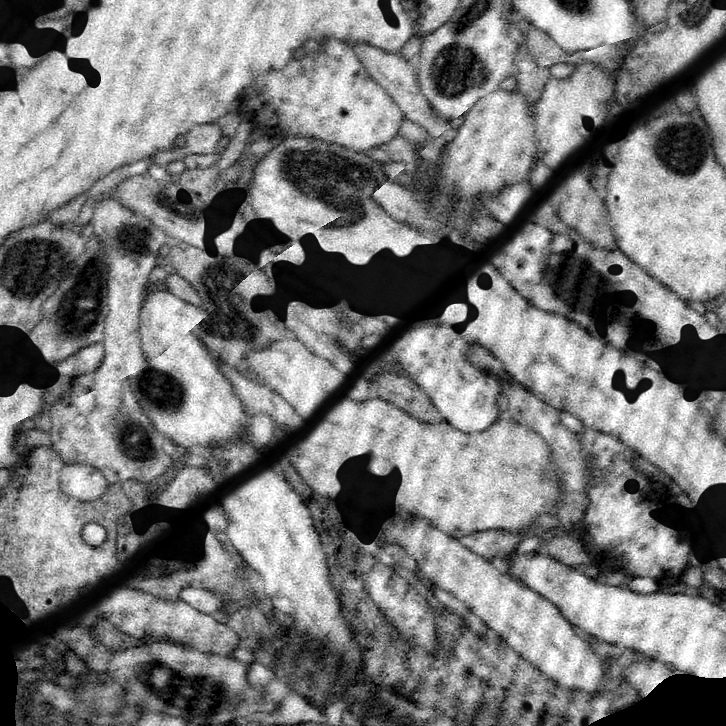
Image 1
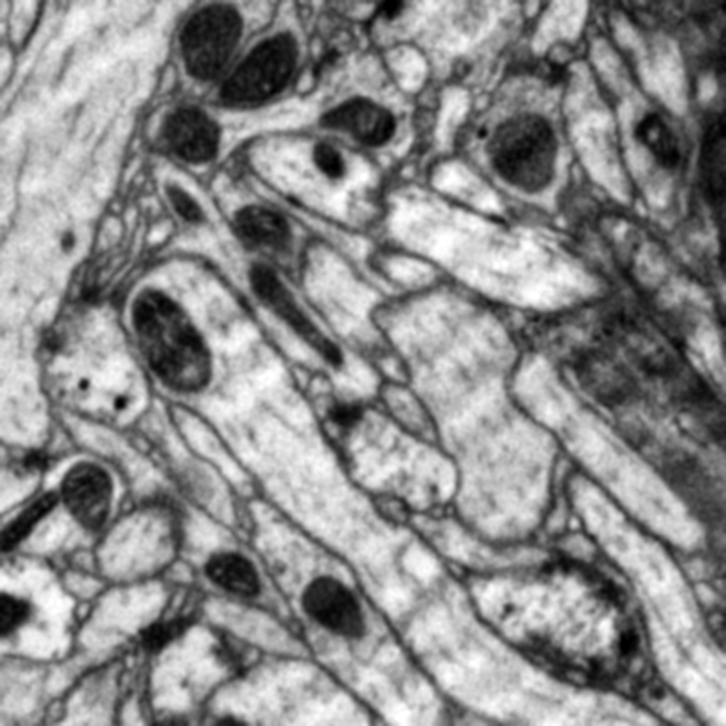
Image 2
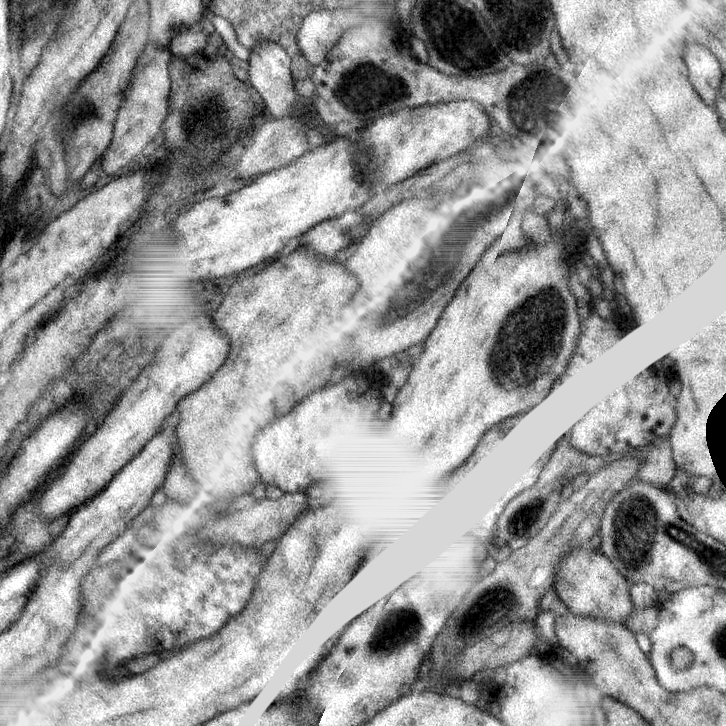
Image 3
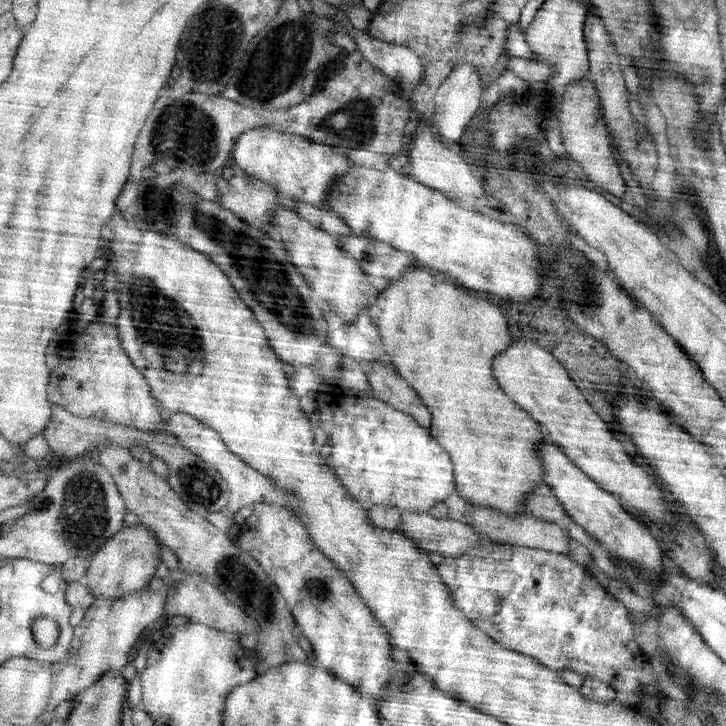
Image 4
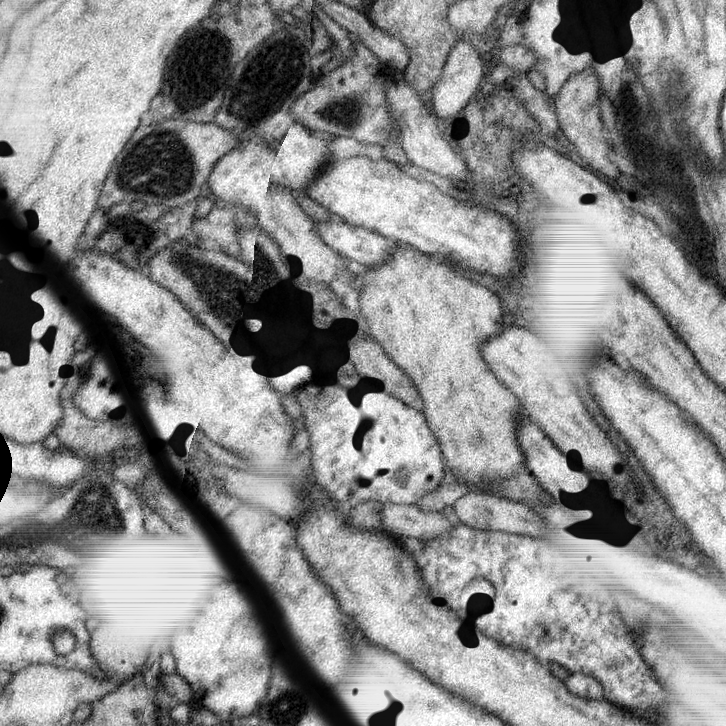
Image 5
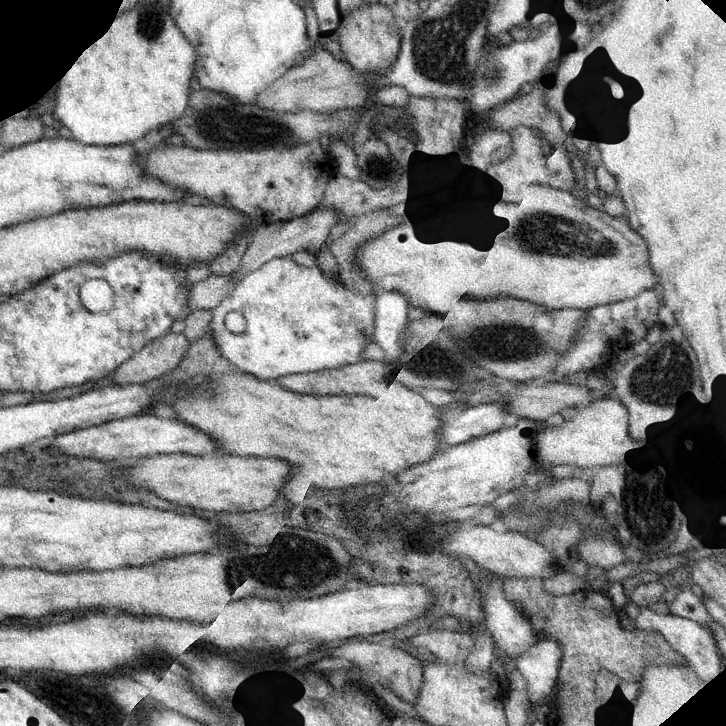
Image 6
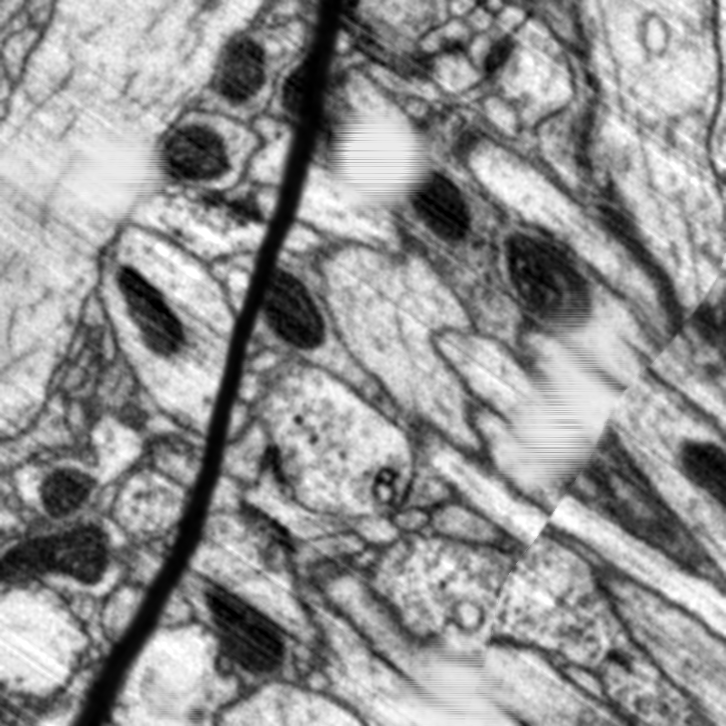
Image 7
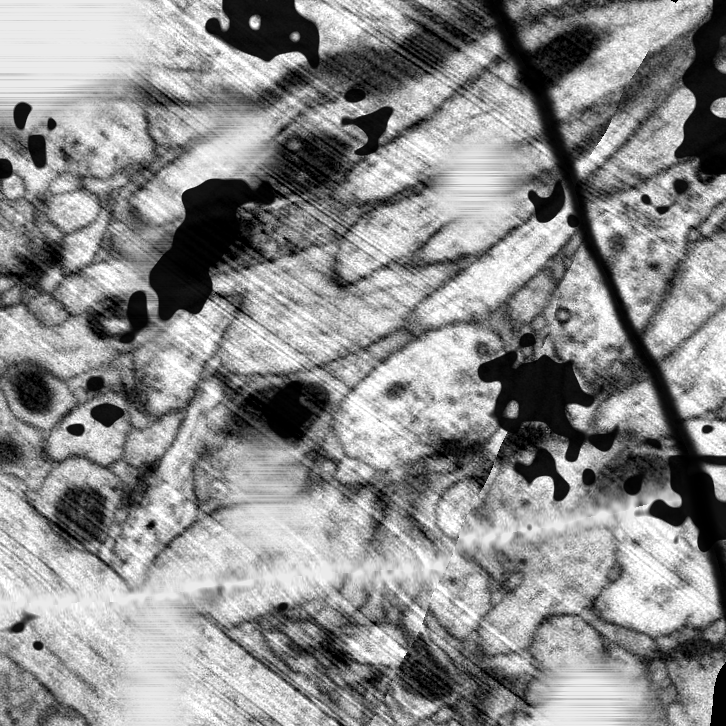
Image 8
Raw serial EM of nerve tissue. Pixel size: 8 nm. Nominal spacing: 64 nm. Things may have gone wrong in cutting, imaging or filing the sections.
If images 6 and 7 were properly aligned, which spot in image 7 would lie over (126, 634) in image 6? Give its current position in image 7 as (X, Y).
(711, 334)

